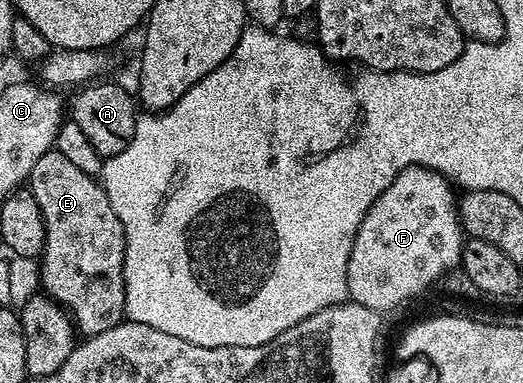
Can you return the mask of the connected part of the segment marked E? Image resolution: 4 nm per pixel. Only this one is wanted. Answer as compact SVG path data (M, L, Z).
M51 151L32 167L28 188L36 203L40 203L40 215L44 215L46 242L40 264L45 296L69 313L75 330L83 338L116 327L124 320L126 312L126 240L124 227L120 219L116 219L116 211L112 211L101 180L84 175L67 157Z

